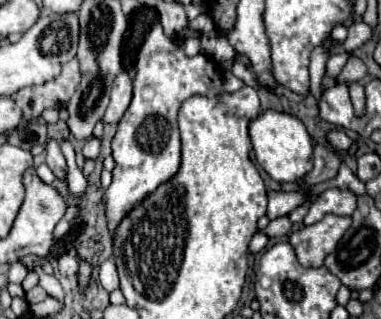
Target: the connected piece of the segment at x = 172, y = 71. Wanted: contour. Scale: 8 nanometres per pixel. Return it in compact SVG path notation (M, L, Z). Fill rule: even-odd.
M153 25L139 51L133 101L121 117L113 139L113 157L117 165L113 169L113 183L103 197L111 233L115 231L115 225L119 225L119 217L123 217L135 201L141 201L147 193L151 193L151 189L157 189L157 185L169 181L177 173L181 161L177 129L179 105L189 95L205 95L205 91L209 91L209 97L223 93L221 73L215 63L211 63L205 55L185 57L183 41L169 41L161 25Z

